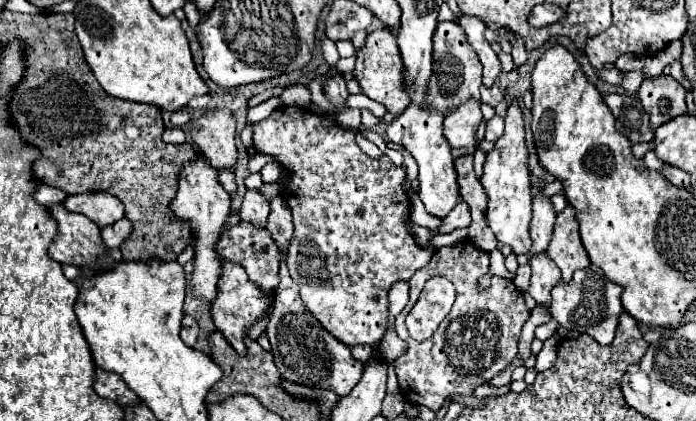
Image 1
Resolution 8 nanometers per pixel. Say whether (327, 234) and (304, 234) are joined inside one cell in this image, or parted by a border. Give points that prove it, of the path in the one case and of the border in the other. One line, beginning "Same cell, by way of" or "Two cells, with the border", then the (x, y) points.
Same cell, by way of (314, 234)

